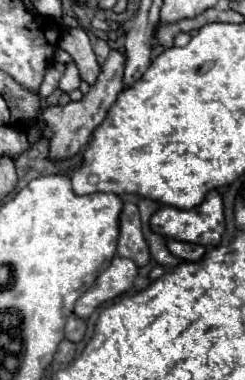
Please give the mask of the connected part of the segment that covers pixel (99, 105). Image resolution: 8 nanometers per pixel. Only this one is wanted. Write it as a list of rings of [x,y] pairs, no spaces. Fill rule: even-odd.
[[[120,49],[110,51],[108,59],[104,61],[102,69],[100,69],[98,79],[94,81],[94,85],[90,85],[90,91],[84,93],[84,97],[80,101],[70,101],[64,107],[54,105],[54,107],[48,107],[46,113],[42,113],[42,119],[46,119],[46,127],[50,129],[50,151],[48,151],[50,161],[70,159],[88,143],[92,131],[104,121],[108,107],[116,101],[116,95],[122,91],[124,63],[126,63],[126,55]]]

